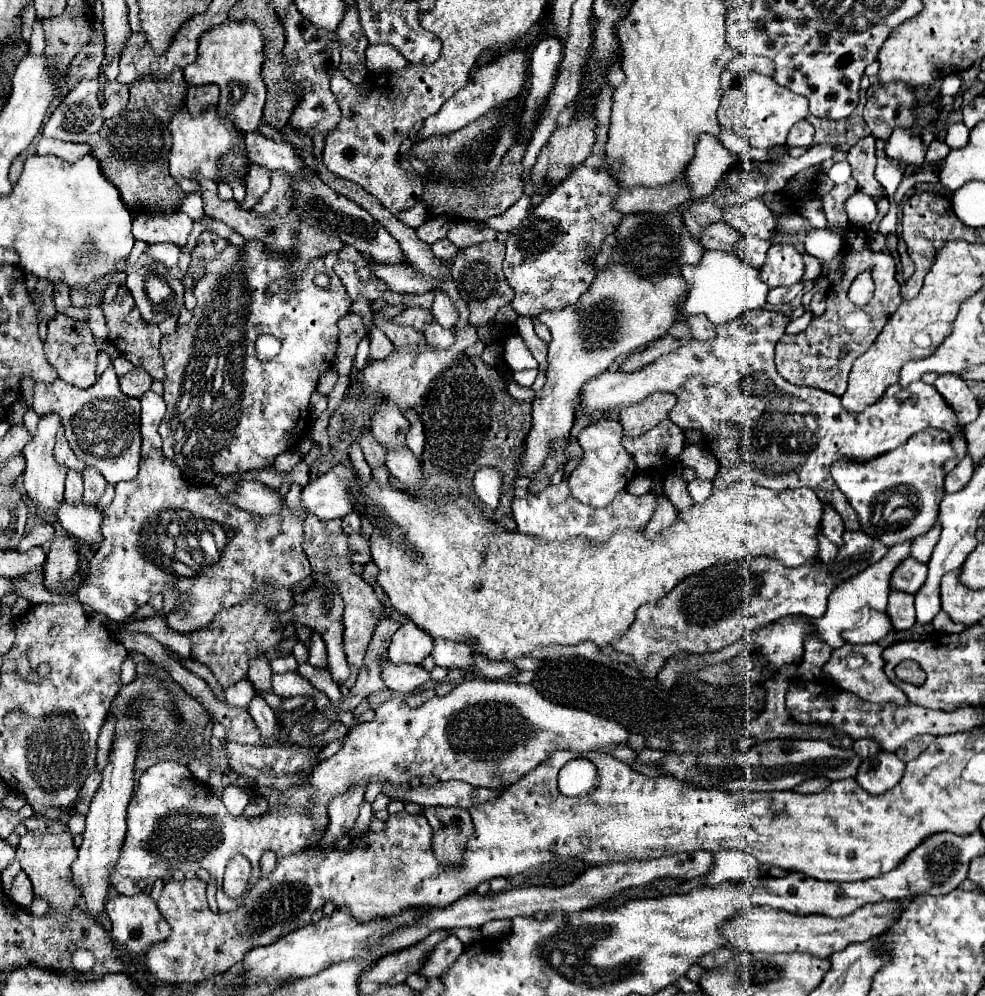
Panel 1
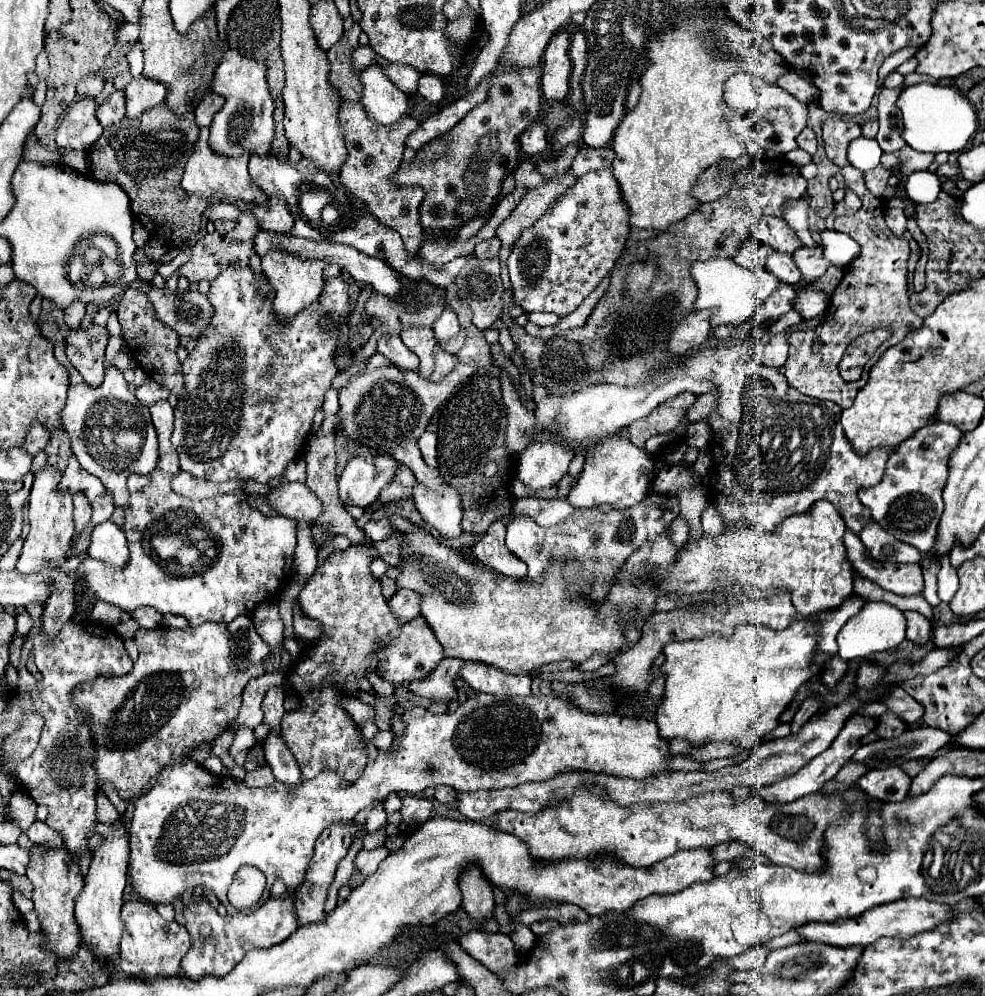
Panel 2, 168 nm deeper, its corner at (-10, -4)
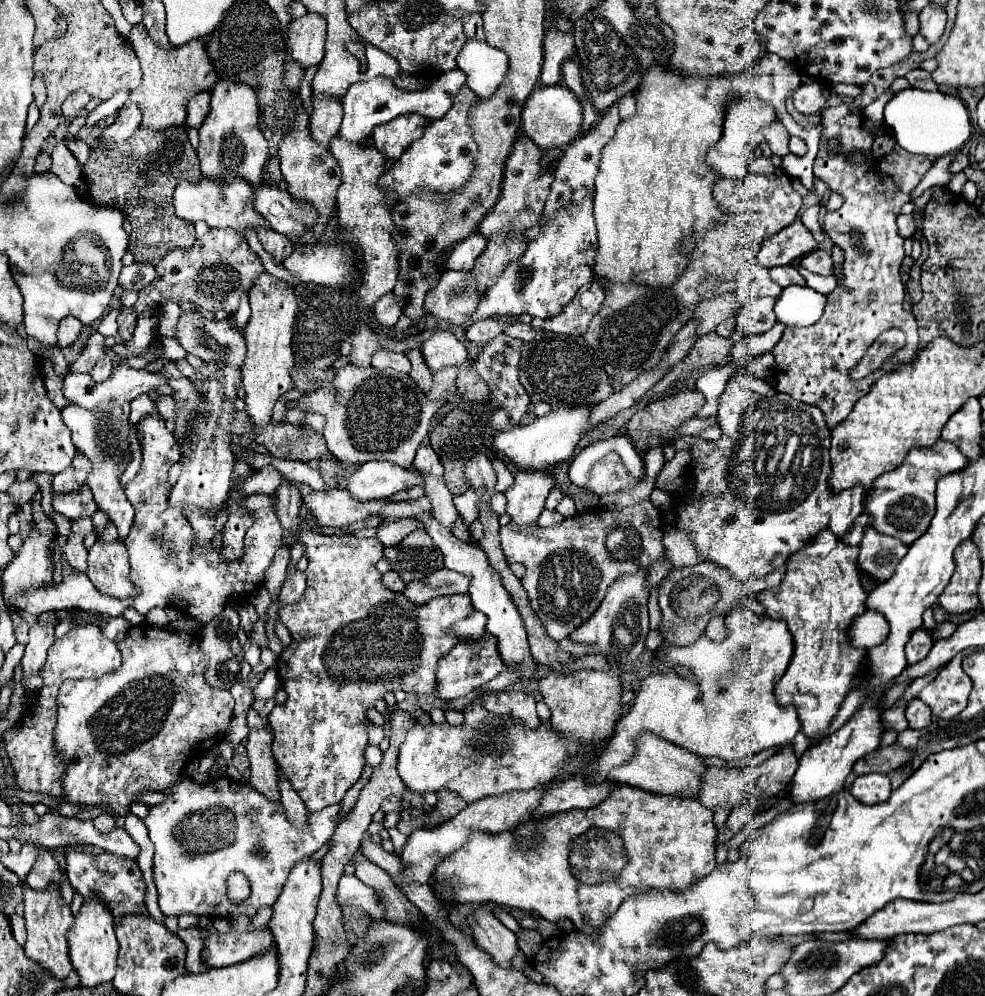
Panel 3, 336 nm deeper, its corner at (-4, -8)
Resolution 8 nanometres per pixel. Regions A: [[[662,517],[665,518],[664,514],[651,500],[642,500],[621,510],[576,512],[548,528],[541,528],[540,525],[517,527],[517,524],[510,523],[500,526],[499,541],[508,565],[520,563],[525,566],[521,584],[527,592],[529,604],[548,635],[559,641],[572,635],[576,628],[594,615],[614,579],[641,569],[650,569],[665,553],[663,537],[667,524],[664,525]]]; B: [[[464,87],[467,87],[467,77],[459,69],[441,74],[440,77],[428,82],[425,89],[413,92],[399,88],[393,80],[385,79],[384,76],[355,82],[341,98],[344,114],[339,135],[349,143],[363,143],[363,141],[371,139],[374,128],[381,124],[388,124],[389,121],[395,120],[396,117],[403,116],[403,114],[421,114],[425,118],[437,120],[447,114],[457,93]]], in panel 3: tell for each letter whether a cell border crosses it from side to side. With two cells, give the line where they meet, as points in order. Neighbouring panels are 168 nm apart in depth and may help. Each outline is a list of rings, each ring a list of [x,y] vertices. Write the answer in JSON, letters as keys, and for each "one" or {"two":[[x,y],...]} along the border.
{"A":"one","B":"one"}

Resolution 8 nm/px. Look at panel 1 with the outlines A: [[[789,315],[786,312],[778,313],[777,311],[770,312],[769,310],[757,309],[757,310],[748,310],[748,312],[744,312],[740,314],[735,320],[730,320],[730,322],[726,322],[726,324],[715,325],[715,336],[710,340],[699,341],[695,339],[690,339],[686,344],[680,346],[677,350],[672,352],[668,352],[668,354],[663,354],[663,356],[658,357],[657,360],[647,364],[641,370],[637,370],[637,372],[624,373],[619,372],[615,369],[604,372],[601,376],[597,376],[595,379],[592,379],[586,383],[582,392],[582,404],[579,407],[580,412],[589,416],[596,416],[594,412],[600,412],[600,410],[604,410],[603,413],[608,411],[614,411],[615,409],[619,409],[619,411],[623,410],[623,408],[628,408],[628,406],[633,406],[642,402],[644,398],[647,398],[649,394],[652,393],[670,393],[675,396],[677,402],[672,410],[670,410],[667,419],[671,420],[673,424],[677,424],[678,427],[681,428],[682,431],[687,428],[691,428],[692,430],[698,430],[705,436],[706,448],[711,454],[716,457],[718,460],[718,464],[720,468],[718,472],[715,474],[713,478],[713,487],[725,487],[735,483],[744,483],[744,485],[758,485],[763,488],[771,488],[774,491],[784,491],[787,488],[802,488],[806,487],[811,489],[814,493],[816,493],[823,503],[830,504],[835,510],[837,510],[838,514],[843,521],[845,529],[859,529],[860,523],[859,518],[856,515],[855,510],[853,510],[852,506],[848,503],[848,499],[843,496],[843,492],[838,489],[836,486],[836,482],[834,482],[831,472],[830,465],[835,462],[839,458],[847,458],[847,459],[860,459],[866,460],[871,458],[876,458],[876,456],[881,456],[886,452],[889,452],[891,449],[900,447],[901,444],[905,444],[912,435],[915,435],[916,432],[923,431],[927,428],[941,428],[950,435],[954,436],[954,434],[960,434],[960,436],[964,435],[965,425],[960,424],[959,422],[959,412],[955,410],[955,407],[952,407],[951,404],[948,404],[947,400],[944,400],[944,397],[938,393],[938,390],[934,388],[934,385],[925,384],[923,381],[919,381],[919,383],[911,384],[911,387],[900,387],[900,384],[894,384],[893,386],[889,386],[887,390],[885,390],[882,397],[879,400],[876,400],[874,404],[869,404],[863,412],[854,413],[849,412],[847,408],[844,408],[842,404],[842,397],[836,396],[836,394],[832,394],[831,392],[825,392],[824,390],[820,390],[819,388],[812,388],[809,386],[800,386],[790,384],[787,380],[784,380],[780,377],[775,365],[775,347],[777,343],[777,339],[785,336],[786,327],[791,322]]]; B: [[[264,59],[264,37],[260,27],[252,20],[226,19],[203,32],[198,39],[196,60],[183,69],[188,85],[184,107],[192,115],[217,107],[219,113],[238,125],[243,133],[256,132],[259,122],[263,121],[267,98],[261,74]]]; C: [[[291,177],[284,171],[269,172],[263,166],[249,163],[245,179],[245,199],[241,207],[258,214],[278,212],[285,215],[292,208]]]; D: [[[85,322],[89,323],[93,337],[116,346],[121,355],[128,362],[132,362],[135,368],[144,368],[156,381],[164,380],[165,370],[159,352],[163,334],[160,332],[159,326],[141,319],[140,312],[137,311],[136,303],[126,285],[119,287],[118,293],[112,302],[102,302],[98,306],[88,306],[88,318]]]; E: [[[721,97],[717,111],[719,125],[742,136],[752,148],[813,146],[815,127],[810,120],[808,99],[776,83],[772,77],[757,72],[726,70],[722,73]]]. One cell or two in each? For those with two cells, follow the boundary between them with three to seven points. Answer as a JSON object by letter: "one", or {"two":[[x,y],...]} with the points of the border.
{"A":"one","B":{"two":[[188,86],[215,83],[220,90],[217,106]]},"C":{"two":[[272,173],[269,187],[252,206],[253,208]]},"D":{"two":[[99,305],[105,321],[107,340]]},"E":{"two":[[809,118],[800,119],[789,130],[784,142],[785,144]]}}

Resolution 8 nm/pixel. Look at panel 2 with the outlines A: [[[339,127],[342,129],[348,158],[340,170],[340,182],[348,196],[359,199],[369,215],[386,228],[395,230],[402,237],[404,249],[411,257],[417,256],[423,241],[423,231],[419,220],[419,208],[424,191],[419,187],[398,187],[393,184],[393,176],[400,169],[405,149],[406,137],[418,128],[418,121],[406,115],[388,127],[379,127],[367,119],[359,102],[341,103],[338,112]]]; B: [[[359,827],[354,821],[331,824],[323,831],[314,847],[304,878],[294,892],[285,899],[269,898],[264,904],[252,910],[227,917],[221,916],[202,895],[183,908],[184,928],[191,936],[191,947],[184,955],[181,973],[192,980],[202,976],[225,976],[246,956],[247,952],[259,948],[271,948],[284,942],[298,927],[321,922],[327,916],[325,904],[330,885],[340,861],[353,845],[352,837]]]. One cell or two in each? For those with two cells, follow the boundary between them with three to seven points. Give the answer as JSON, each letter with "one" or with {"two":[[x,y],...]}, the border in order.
{"A":"one","B":{"two":[[294,892],[292,898],[293,911],[298,926]]}}

